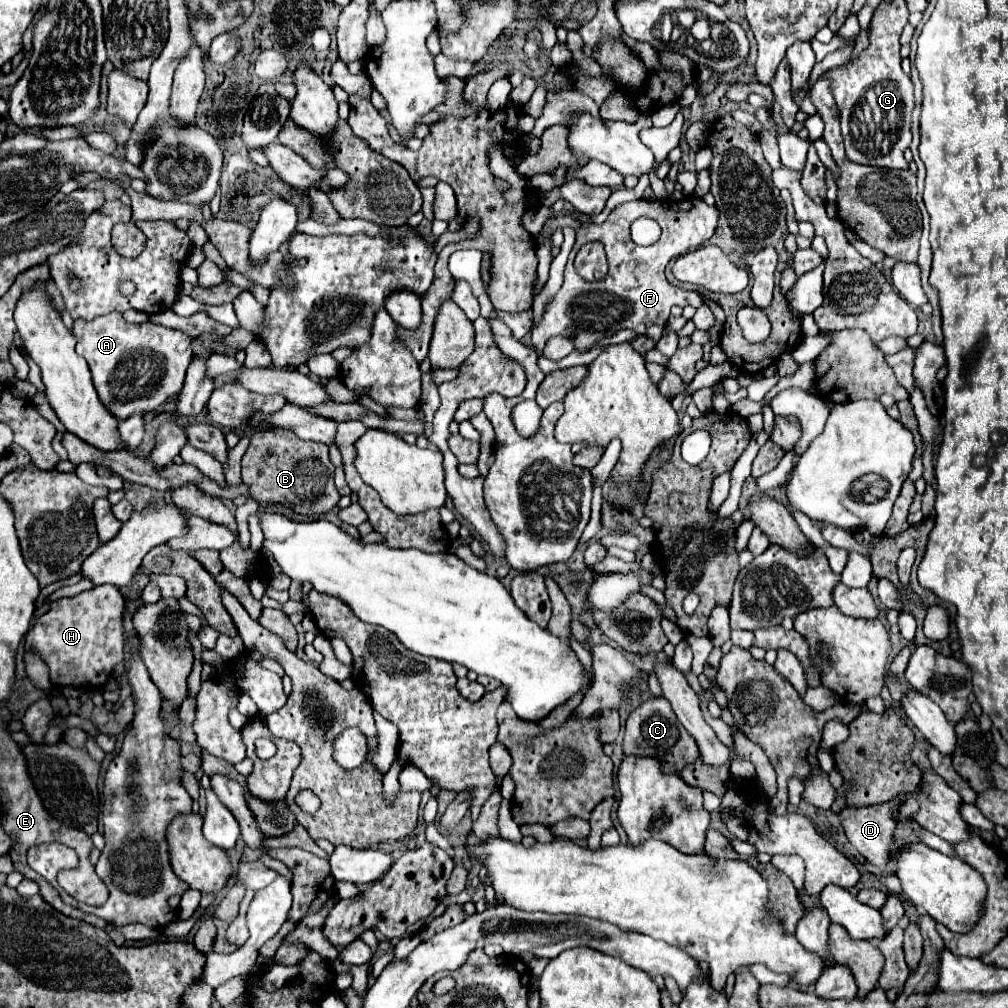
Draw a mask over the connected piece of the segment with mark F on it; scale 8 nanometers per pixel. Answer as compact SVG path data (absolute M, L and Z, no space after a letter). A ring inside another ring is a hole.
M685 197L683 201L629 201L617 205L605 223L601 225L583 225L577 229L577 241L569 255L565 267L565 281L555 299L547 305L541 325L533 329L533 347L537 353L543 351L543 345L549 337L565 335L575 341L575 349L583 351L589 349L593 343L615 335L621 329L633 329L637 335L647 335L655 341L661 337L663 323L669 319L669 309L673 305L685 307L703 305L703 297L697 291L685 291L667 283L665 267L673 257L687 253L693 247L703 245L711 239L719 219L719 210L709 207L699 197ZM639 217L655 219L661 227L661 237L657 243L649 247L641 247L631 239L631 223ZM589 241L601 241L605 245L605 253L609 259L609 273L603 281L583 281L575 267L573 259L581 245Z

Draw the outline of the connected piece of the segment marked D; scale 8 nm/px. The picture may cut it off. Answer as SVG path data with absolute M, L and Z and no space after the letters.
M889 801L889 803L883 803L883 805L869 805L869 807L863 807L863 809L855 809L851 805L845 805L837 815L841 819L841 825L845 829L845 835L847 839L851 841L851 845L873 865L877 867L883 867L885 861L889 859L889 855L893 853L893 841L891 841L891 835L895 831L895 815L899 811L899 801Z

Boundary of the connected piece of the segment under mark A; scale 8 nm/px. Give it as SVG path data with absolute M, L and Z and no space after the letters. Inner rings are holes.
M107 313L101 317L95 317L91 321L75 319L73 323L73 335L77 337L77 353L89 363L93 385L97 389L97 395L101 403L115 415L119 421L135 415L135 413L151 413L157 411L163 403L173 399L185 379L187 365L193 359L191 349L191 337L179 329L169 329L163 325L155 325L151 321L147 323L127 323L121 313ZM141 351L151 353L153 357L165 357L165 373L159 379L159 383L151 383L151 379L135 379L135 375L129 373L131 367L123 363L127 359L127 353Z

